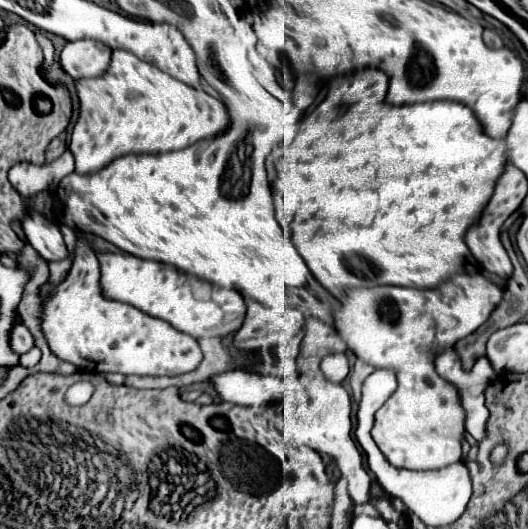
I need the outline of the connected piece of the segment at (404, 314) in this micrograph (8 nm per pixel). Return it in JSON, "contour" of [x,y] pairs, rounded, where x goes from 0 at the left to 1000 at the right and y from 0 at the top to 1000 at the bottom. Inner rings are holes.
{"contour":[[[875,516],[875,520],[852,524],[845,535],[814,550],[773,546],[773,543],[735,543],[735,539],[663,543],[655,550],[655,569],[648,569],[648,577],[633,584],[629,592],[633,618],[648,633],[648,641],[659,648],[659,656],[670,664],[670,671],[697,690],[731,694],[754,709],[754,735],[712,777],[712,796],[705,807],[705,830],[712,834],[712,841],[720,845],[720,853],[742,879],[761,887],[784,887],[784,890],[822,890],[822,887],[837,887],[845,879],[867,875],[875,868],[883,784],[871,762],[867,735],[822,701],[818,675],[826,671],[826,664],[860,656],[867,641],[898,629],[909,614],[917,614],[928,592],[951,569],[951,558],[955,550],[939,535],[924,531],[913,516],[905,520]],[[731,573],[739,573],[739,584],[754,595],[750,607],[723,595],[723,584]]]}

